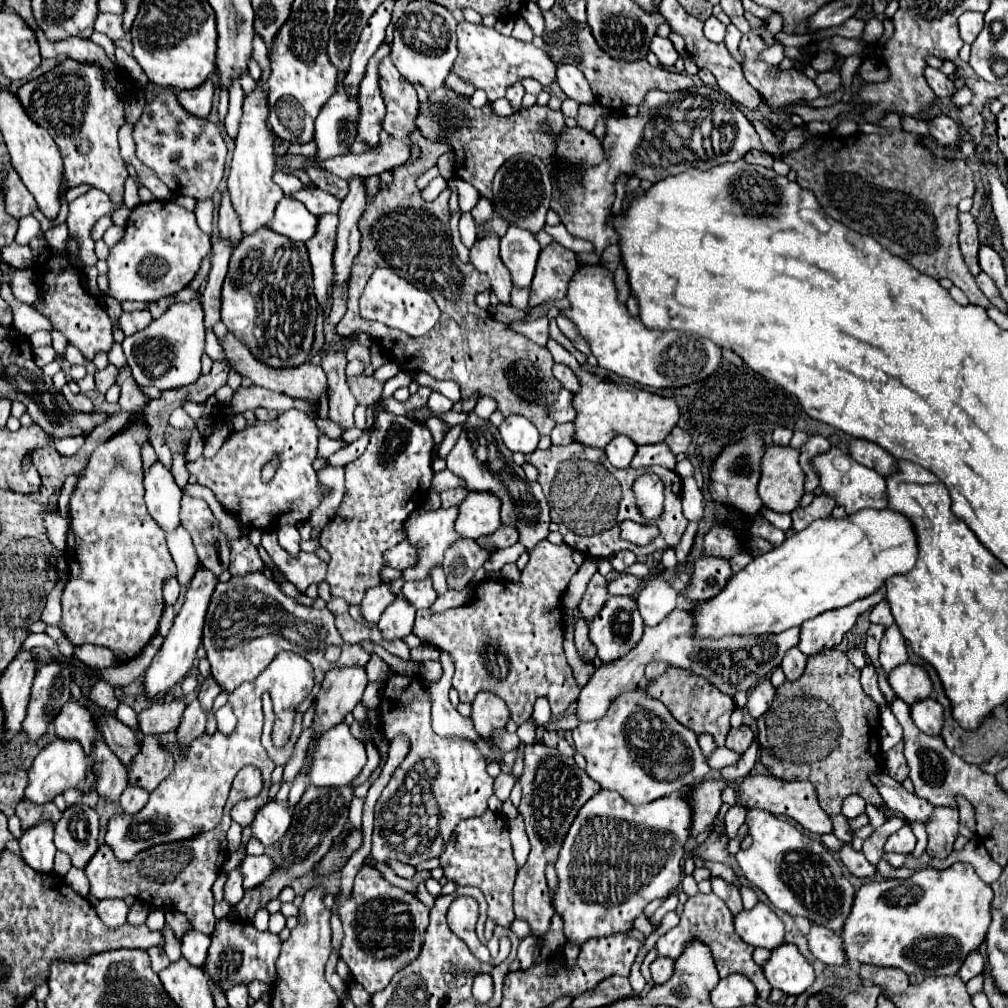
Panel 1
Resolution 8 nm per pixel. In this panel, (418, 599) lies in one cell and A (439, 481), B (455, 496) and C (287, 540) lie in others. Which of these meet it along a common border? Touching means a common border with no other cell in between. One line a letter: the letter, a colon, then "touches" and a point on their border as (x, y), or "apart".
A: apart
B: apart
C: apart

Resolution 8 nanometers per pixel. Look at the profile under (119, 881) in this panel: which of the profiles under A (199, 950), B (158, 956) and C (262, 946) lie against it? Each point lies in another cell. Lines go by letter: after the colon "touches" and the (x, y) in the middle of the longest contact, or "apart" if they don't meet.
A: touches (200, 931)
B: apart
C: touches (214, 927)

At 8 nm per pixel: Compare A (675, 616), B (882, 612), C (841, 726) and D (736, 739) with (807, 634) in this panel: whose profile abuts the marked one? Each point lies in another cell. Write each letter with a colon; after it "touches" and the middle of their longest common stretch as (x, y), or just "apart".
A: touches (799, 635)
B: touches (878, 603)
C: touches (822, 651)
D: apart

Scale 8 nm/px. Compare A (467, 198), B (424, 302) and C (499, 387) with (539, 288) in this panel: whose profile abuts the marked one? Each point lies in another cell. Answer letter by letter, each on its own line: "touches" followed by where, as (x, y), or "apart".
A: apart
B: apart
C: apart

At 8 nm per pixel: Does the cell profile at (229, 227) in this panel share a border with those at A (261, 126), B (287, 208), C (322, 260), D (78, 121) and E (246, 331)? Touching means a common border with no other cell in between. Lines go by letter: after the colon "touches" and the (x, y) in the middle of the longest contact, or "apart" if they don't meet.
A: touches (234, 210)
B: apart
C: apart
D: apart
E: touches (239, 240)

